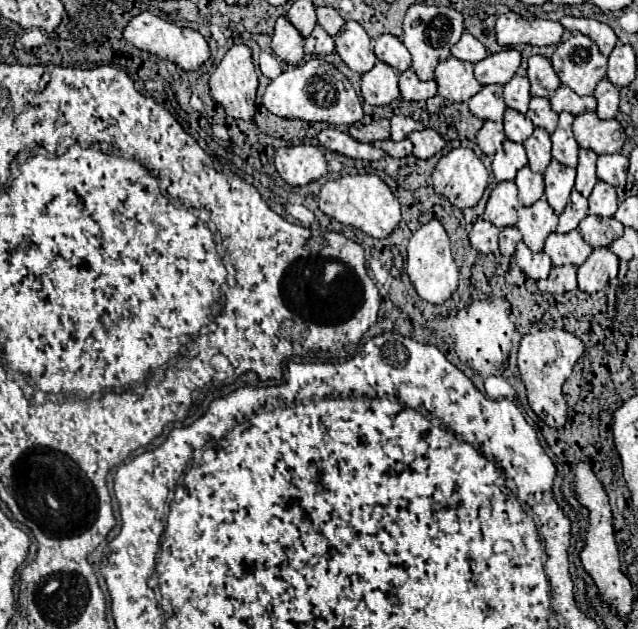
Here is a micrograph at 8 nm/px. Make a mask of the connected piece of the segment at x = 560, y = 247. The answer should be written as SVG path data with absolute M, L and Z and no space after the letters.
M574 228L568 234L558 234L552 232L546 238L544 244L544 252L552 258L554 266L562 266L562 264L574 264L580 266L592 252L592 246L584 242L582 234L578 228Z

